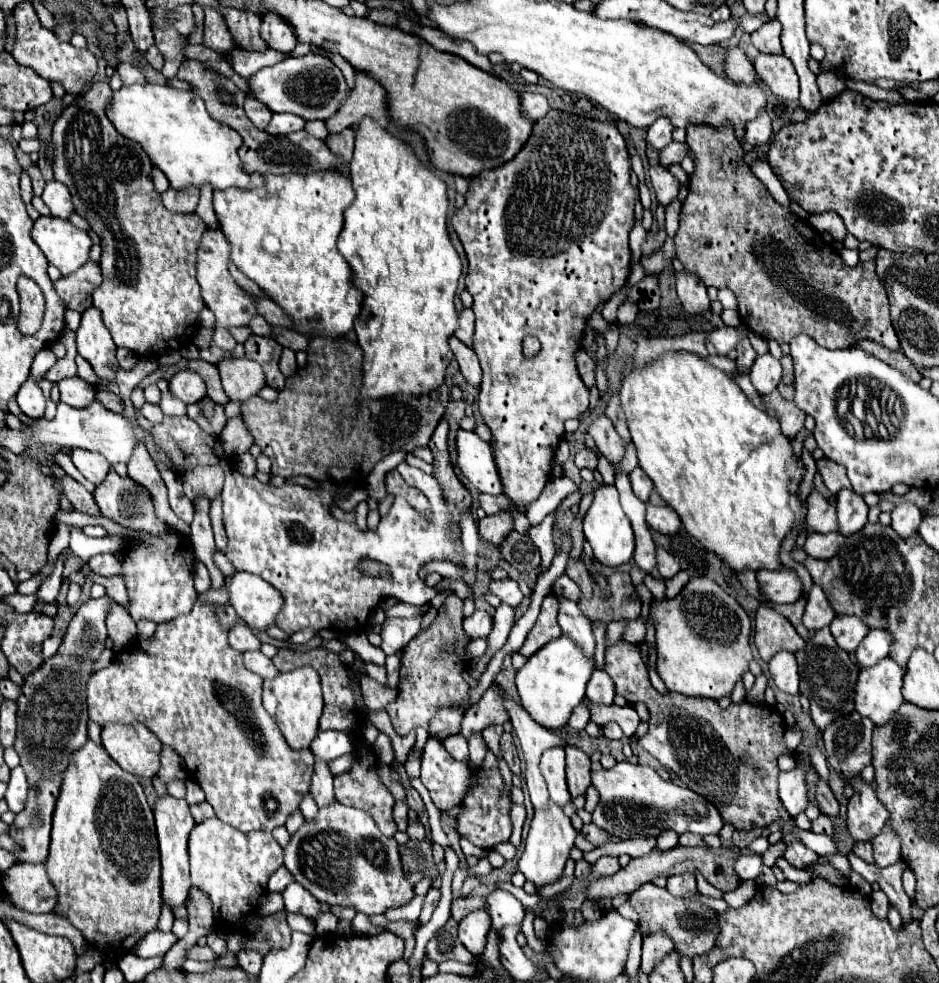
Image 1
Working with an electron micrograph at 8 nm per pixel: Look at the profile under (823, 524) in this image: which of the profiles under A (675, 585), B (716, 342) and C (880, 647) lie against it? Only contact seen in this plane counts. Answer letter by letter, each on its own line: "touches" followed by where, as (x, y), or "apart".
A: apart
B: apart
C: apart

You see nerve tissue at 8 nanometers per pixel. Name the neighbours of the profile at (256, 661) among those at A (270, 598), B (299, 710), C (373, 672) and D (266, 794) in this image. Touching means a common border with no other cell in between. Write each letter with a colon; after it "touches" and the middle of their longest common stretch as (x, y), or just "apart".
A: apart
B: touches (271, 677)
C: apart
D: touches (250, 669)

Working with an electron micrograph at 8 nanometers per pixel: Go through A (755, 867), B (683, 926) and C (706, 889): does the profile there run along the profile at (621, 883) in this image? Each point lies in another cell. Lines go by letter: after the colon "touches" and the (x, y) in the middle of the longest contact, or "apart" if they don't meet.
A: touches (737, 871)
B: touches (640, 886)
C: touches (709, 883)

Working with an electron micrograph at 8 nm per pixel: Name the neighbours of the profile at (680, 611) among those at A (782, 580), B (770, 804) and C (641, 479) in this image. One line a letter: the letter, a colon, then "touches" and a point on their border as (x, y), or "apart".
A: apart
B: touches (694, 696)
C: apart

